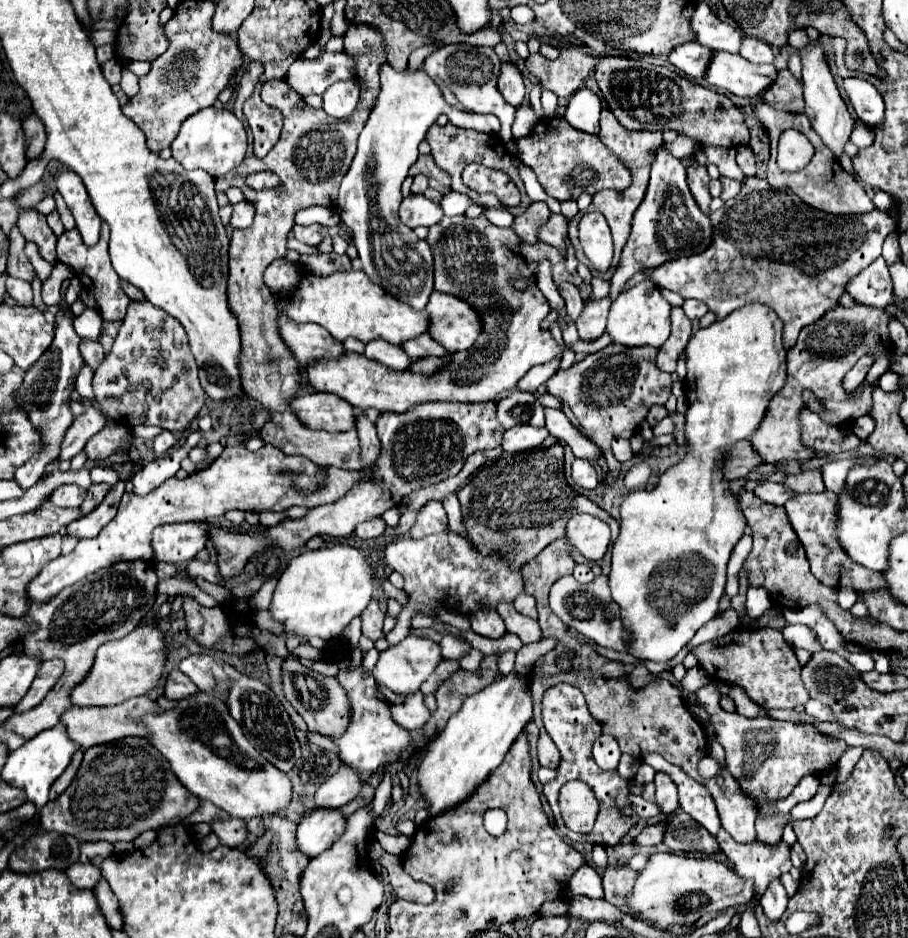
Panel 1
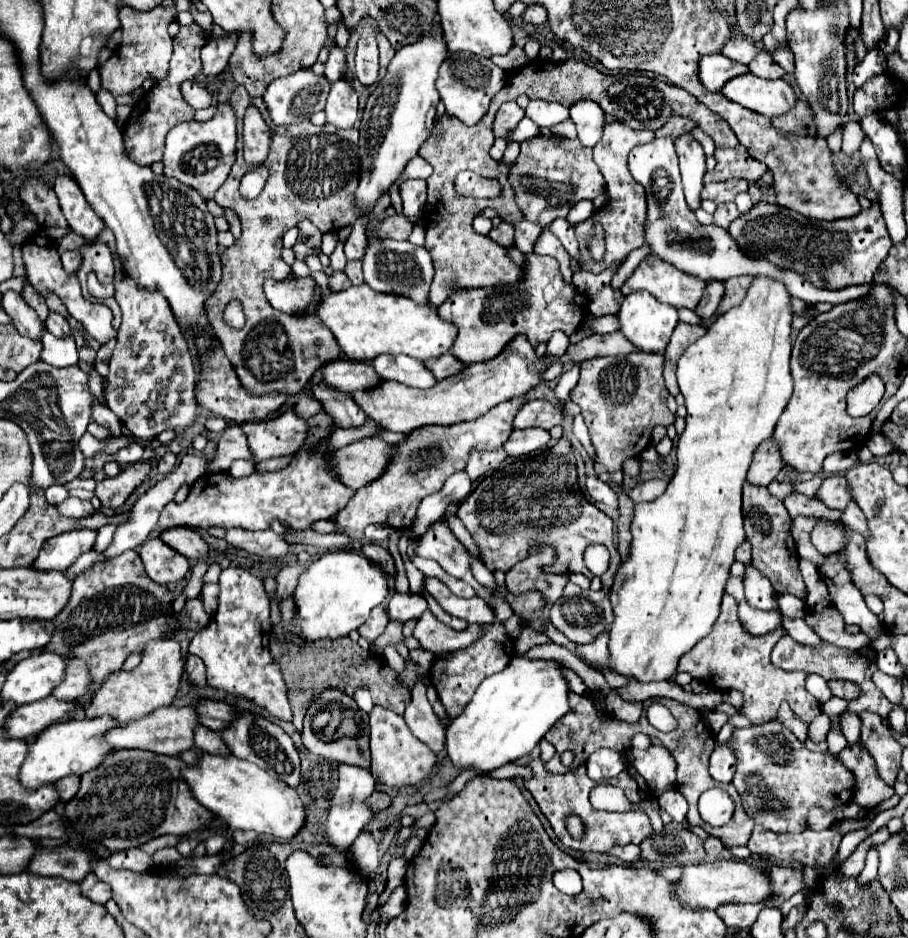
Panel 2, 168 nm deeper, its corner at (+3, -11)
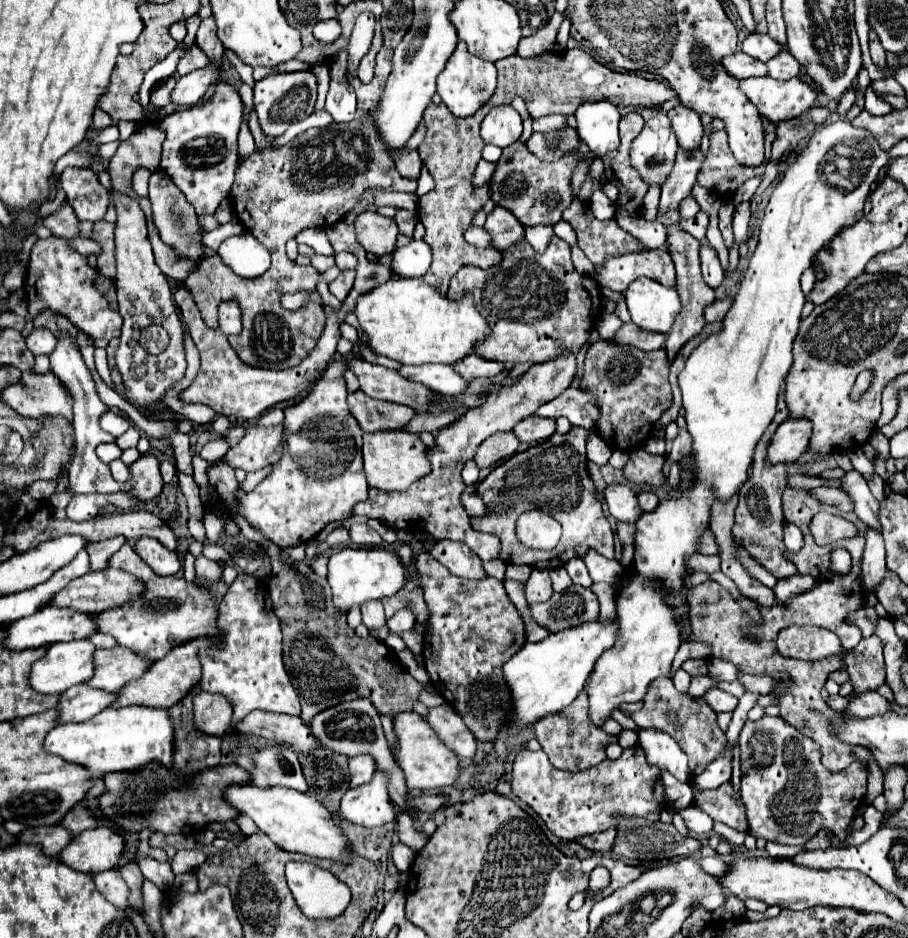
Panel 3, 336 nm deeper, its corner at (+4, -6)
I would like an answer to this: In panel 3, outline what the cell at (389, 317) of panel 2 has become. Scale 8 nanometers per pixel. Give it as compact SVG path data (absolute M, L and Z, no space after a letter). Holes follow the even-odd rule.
M391 278L367 294L361 294L353 312L359 320L361 334L369 338L369 348L375 354L393 358L401 364L453 364L471 354L473 346L489 336L489 326L481 320L481 314L475 310L471 298L449 302L425 284L423 278Z

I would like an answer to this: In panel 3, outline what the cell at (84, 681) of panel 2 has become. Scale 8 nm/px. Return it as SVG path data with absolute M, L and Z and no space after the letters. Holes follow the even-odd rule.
M121 646L109 650L97 648L93 652L93 664L95 674L85 684L105 692L117 692L125 682L139 678L149 668L149 662L137 658L137 654L129 650L123 650Z

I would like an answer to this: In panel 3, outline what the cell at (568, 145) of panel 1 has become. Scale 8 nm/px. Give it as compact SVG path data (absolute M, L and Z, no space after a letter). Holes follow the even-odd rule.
M517 140L515 144L503 148L499 166L489 182L491 198L497 206L511 210L523 226L557 224L561 220L563 210L573 202L571 176L579 160L585 162L585 154L579 150L573 150L573 152L565 152L557 162L543 162L529 152L525 142Z

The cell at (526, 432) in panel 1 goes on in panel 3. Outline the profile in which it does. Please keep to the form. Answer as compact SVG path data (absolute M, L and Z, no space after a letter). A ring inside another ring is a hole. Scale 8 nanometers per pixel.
M537 416L523 418L513 428L513 434L517 436L517 440L525 442L525 444L545 442L553 432L555 432L555 422L547 420L547 418L537 418Z

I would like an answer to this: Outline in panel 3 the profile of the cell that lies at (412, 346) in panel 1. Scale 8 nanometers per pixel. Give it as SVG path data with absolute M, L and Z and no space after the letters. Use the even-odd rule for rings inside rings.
M469 354L463 360L459 360L455 366L455 372L459 372L461 378L491 378L495 374L499 374L505 366L497 364L497 362L489 362L477 354Z

